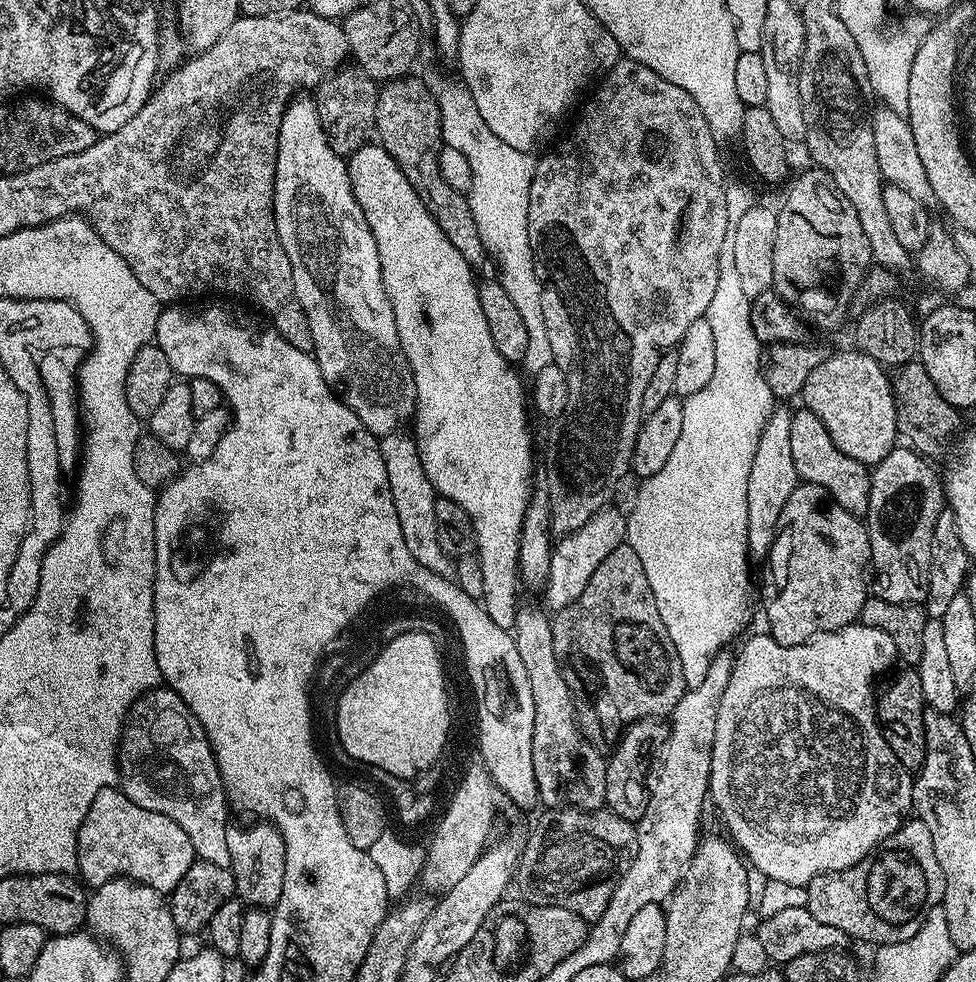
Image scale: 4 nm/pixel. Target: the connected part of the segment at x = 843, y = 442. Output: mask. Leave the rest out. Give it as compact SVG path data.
M851 351L825 355L814 374L806 378L802 404L822 418L822 426L830 430L830 438L842 454L875 466L898 444L892 381L884 365L862 351Z

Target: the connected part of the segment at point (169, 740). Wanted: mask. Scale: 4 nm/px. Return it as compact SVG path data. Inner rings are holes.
M161 686L133 702L127 718L124 719L124 728L120 731L118 763L118 787L126 798L130 798L130 802L138 802L138 806L154 810L158 814L166 814L170 822L178 822L178 826L182 826L182 831L186 833L186 838L190 838L190 846L194 846L199 859L214 862L214 866L231 868L230 850L226 846L230 805L228 796L224 793L224 783L204 727L193 718L192 711L175 690Z

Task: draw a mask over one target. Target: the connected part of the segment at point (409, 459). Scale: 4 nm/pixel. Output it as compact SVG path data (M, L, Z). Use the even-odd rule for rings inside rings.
M398 431L379 437L382 462L386 462L386 478L390 478L394 510L398 510L398 523L402 525L402 538L406 538L406 550L410 550L410 554L414 554L416 561L426 566L426 570L451 577L454 560L444 553L442 546L438 546L438 522L434 522L434 502L438 493L430 478L426 478L426 470L422 470L422 458L415 439L404 435L403 431Z

